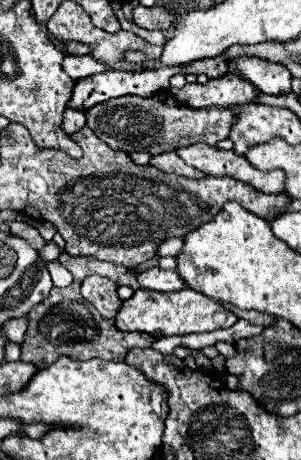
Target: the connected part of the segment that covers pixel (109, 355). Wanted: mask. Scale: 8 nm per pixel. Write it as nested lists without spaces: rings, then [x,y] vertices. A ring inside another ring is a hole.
[[[62,252],[58,258],[60,264],[64,264],[72,274],[74,282],[70,288],[52,288],[50,296],[36,304],[28,312],[28,332],[22,342],[22,362],[30,362],[38,368],[46,368],[52,362],[56,362],[60,356],[68,356],[74,360],[90,360],[90,358],[102,358],[102,360],[124,360],[128,350],[132,348],[146,348],[152,346],[154,338],[140,332],[120,332],[116,330],[112,320],[102,318],[90,302],[86,302],[80,294],[80,282],[96,272],[96,266],[114,266],[108,262],[100,262],[96,258],[72,258],[70,254]]]

